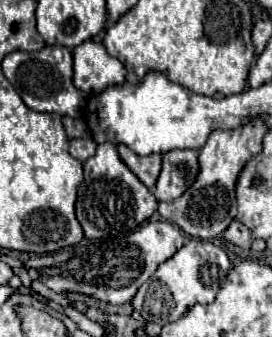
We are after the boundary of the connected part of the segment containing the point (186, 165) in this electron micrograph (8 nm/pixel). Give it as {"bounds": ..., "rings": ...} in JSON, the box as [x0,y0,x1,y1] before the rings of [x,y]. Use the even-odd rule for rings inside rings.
{"bounds":[154,150,198,202],"rings":[[[172,150],[164,154],[162,172],[154,186],[158,202],[172,202],[184,194],[184,190],[196,180],[198,152],[196,150]]]}

